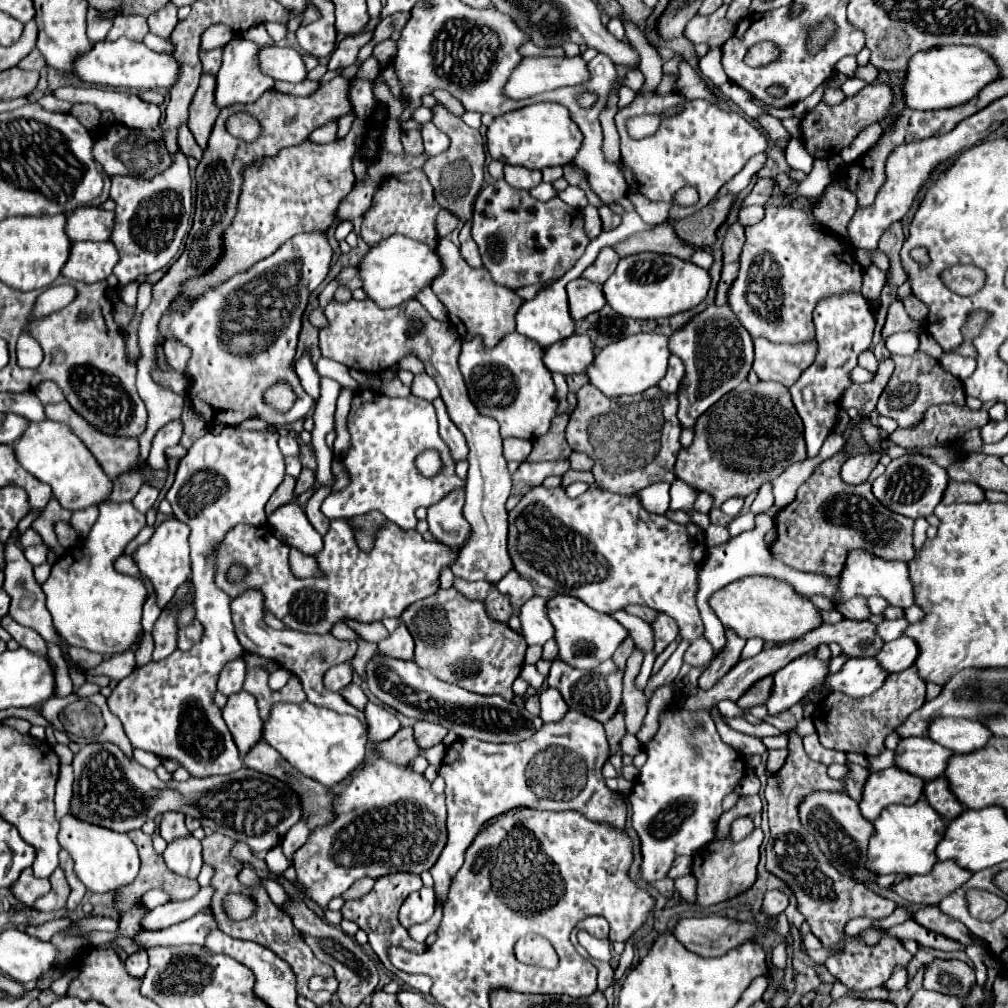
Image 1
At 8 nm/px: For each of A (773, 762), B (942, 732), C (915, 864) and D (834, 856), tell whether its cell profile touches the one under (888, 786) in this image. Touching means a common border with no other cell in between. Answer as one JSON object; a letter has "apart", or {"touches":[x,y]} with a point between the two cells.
{"A":"apart","B":"apart","C":{"touches":[896,803]},"D":{"touches":[863,815]}}

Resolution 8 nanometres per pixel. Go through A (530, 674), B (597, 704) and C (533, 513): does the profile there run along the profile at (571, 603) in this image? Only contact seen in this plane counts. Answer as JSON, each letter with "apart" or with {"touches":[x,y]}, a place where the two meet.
{"A":"apart","B":{"touches":[581,668]},"C":{"touches":[584,603]}}

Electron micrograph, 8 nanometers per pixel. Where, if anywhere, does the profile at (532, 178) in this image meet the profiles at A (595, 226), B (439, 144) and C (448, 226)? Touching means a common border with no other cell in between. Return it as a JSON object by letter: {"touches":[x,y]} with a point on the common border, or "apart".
{"A":"apart","B":"apart","C":"apart"}

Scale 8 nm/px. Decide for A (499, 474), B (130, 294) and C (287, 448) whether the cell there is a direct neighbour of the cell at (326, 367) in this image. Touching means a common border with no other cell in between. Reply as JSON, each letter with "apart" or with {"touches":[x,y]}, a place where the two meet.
{"A":{"touches":[336,361]},"B":"apart","C":"apart"}

